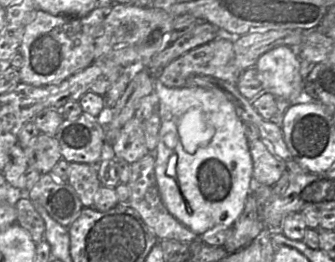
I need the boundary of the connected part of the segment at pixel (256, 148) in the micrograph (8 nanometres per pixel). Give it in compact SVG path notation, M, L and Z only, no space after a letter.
M261 140L249 141L256 184L273 187L286 171L285 165L273 155Z

